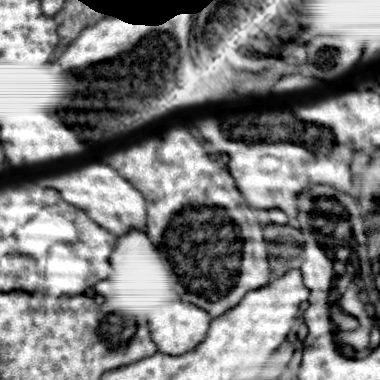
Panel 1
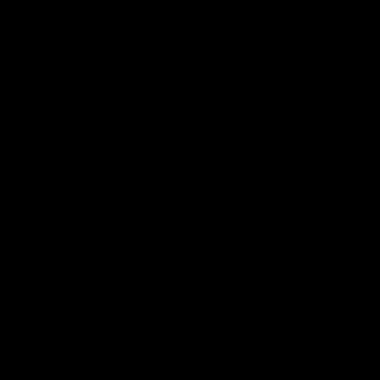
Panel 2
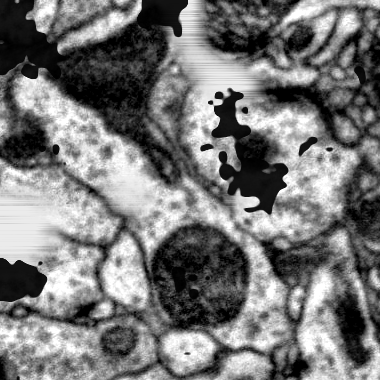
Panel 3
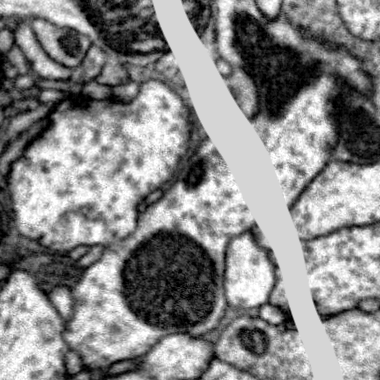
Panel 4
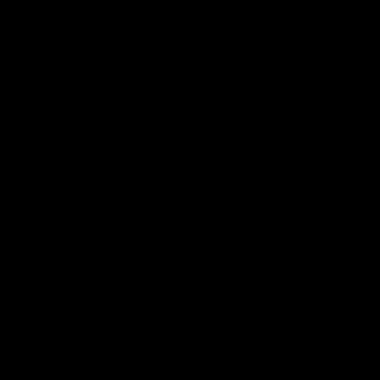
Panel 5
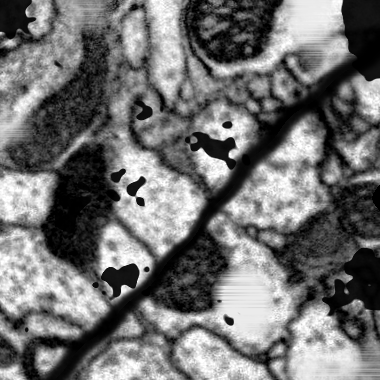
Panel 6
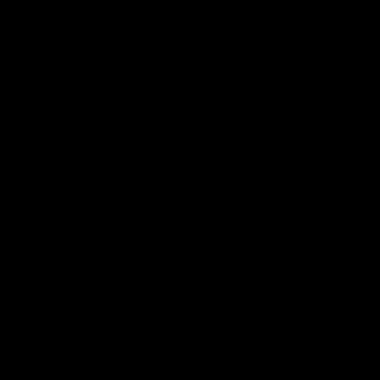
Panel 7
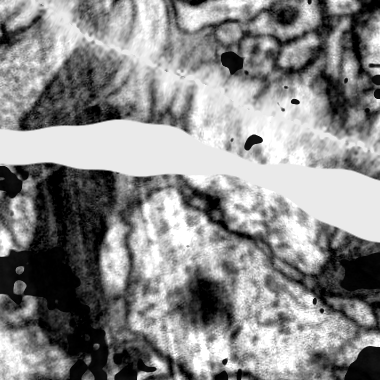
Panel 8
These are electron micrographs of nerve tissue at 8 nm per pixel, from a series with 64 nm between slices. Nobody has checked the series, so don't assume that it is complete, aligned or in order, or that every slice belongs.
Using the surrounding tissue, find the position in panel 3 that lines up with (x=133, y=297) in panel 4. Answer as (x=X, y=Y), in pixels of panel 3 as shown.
(x=238, y=294)

